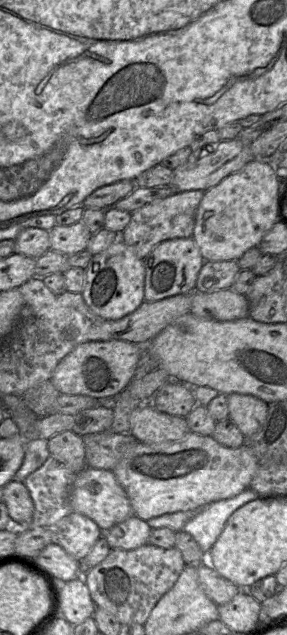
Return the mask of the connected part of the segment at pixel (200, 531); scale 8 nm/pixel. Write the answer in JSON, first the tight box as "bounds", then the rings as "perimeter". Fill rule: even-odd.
{"bounds":[182,489,260,553],"perimeter":[[[247,489],[237,496],[208,504],[183,527],[182,531],[190,534],[204,553],[208,553],[223,531],[228,518],[246,503],[260,496]]]}

